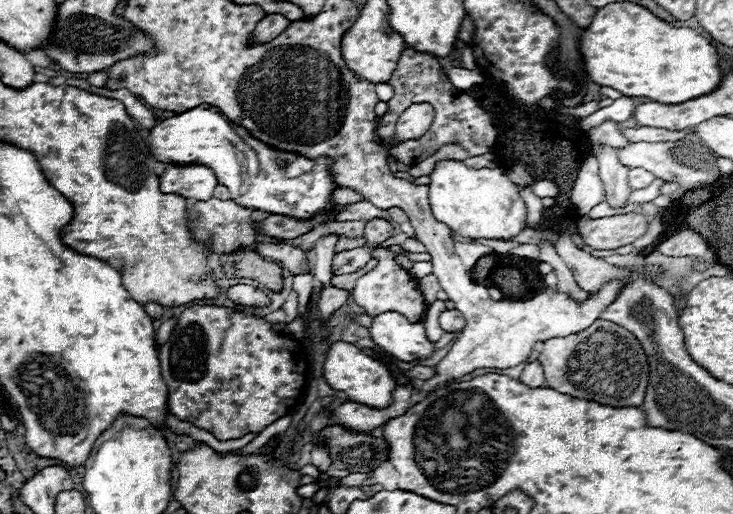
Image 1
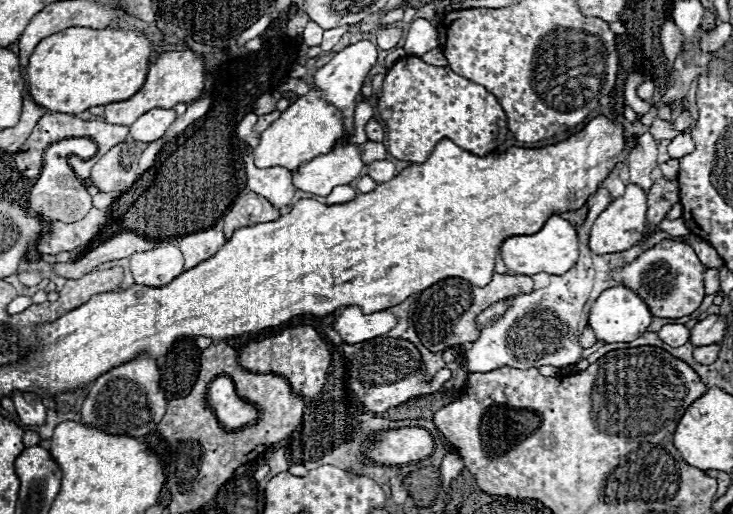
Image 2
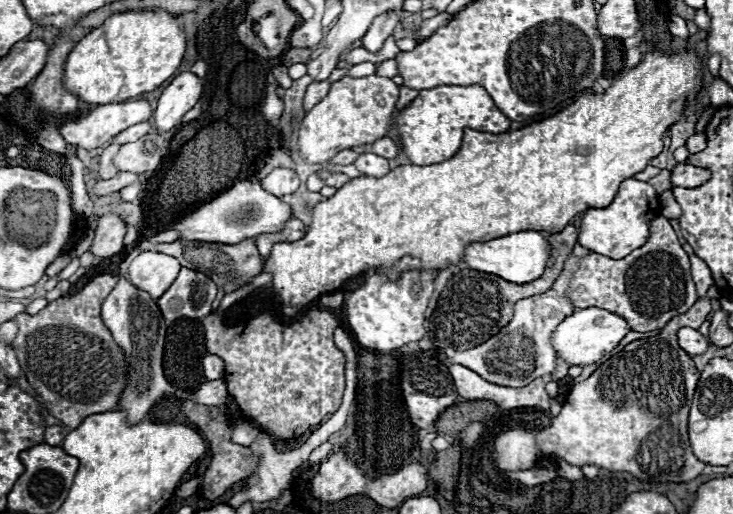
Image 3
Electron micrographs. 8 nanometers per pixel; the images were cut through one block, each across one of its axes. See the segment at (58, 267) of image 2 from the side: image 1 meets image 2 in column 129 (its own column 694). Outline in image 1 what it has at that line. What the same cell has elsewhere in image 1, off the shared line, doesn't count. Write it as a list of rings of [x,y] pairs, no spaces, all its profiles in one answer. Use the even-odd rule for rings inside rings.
[[[682,230],[666,240],[662,240],[656,250],[664,256],[694,256],[694,258],[704,258],[708,252],[708,244],[698,232],[692,230]]]

